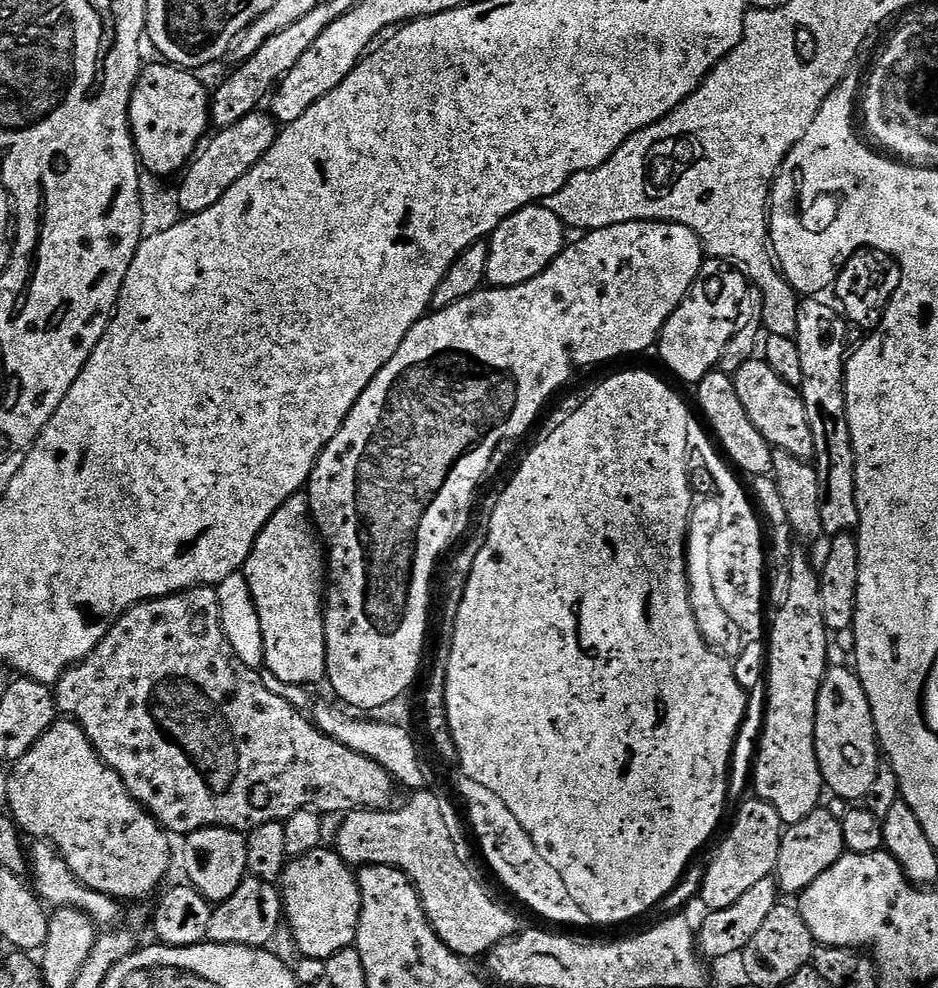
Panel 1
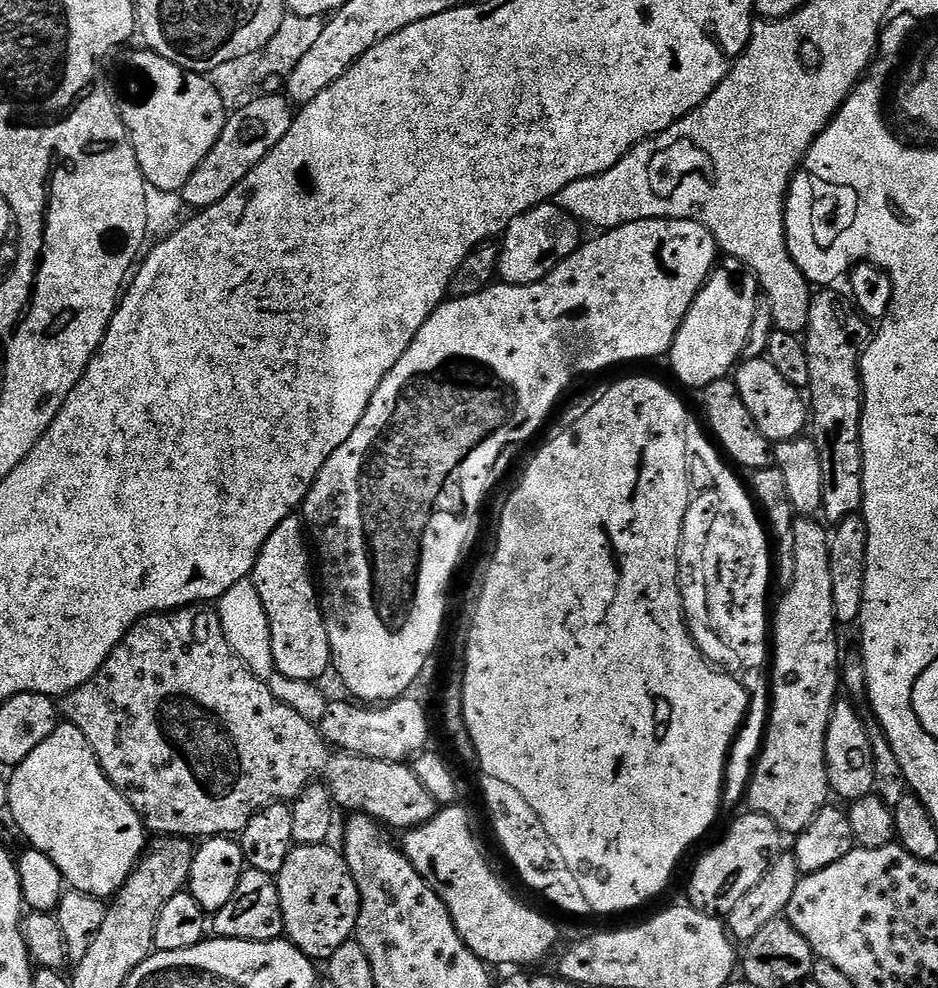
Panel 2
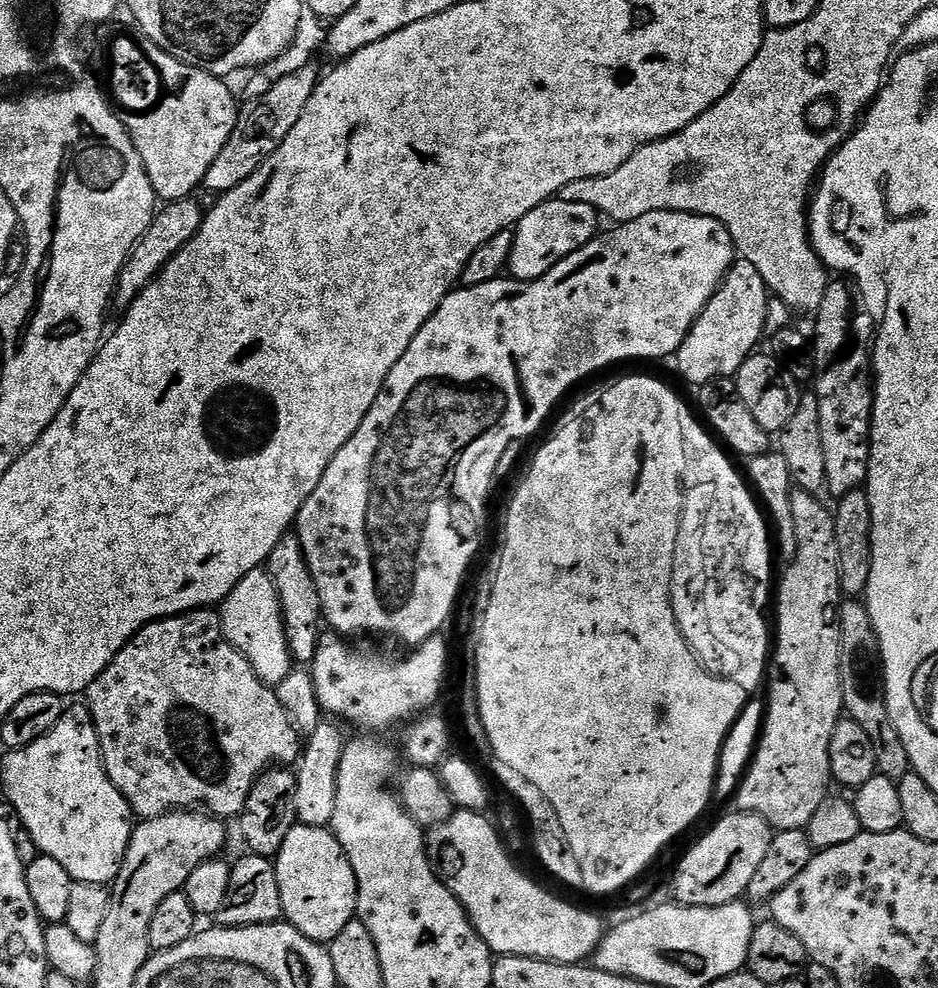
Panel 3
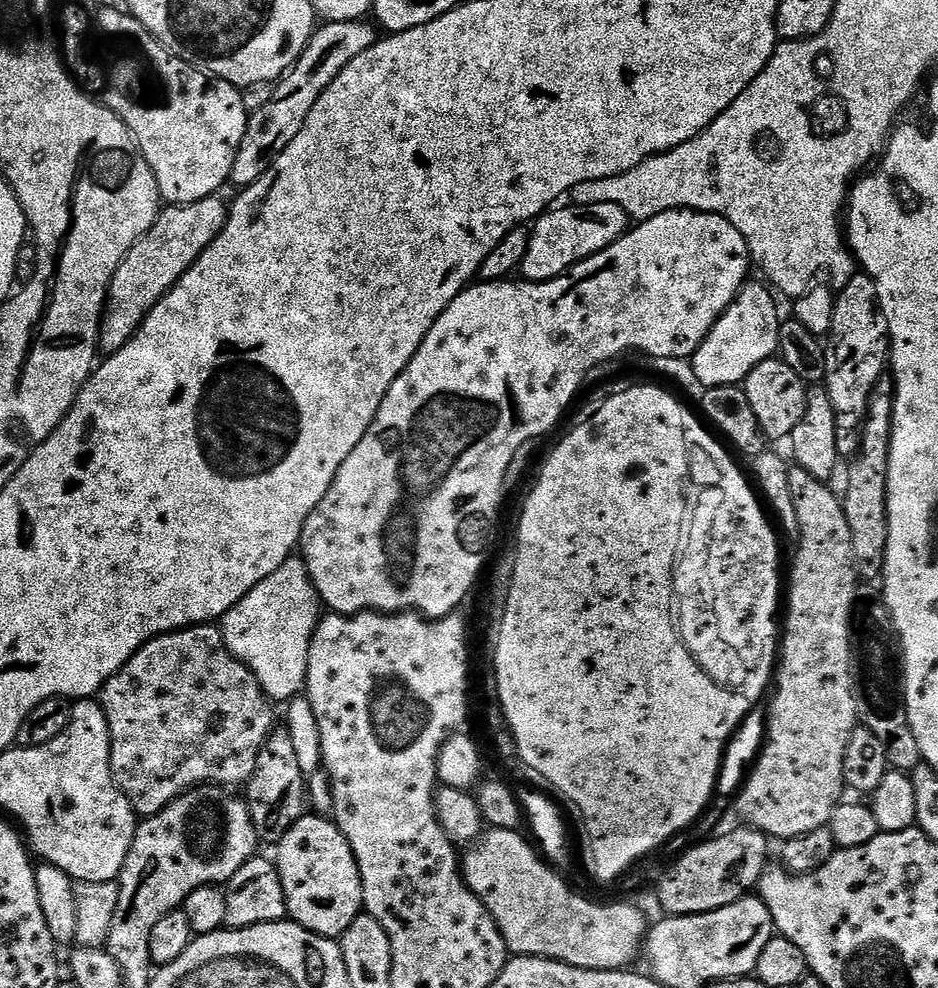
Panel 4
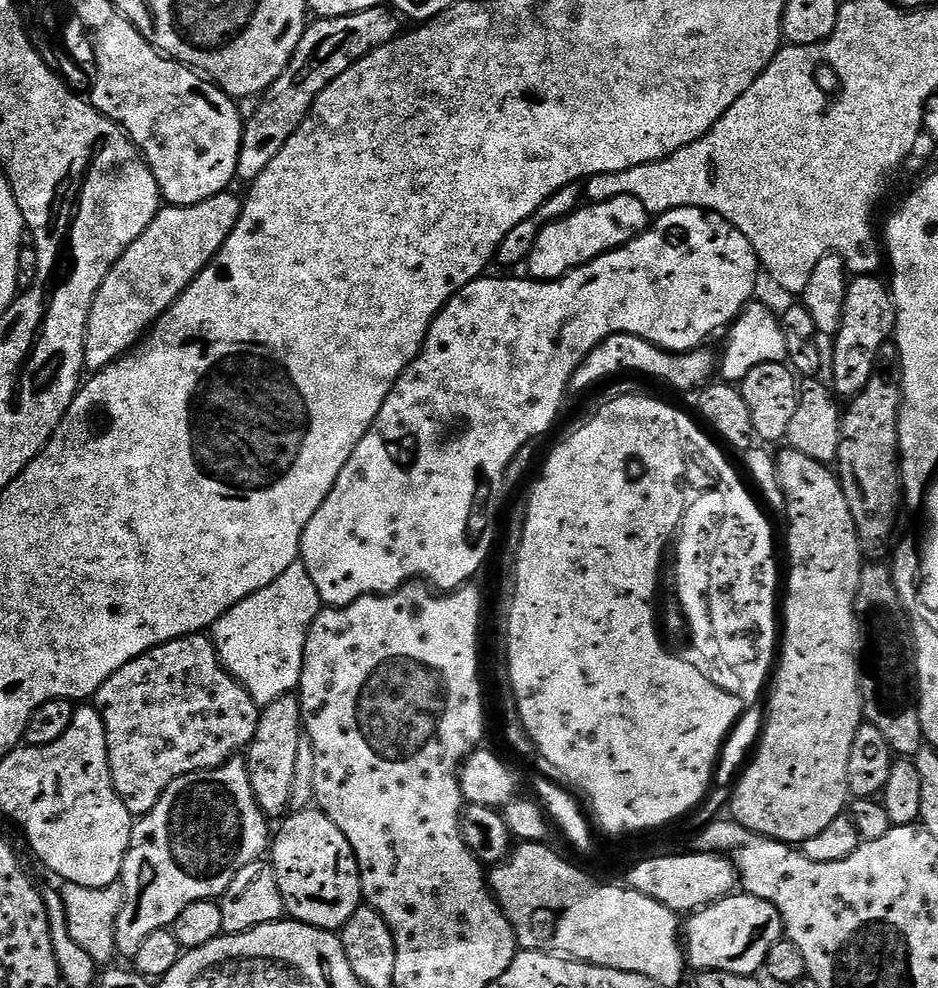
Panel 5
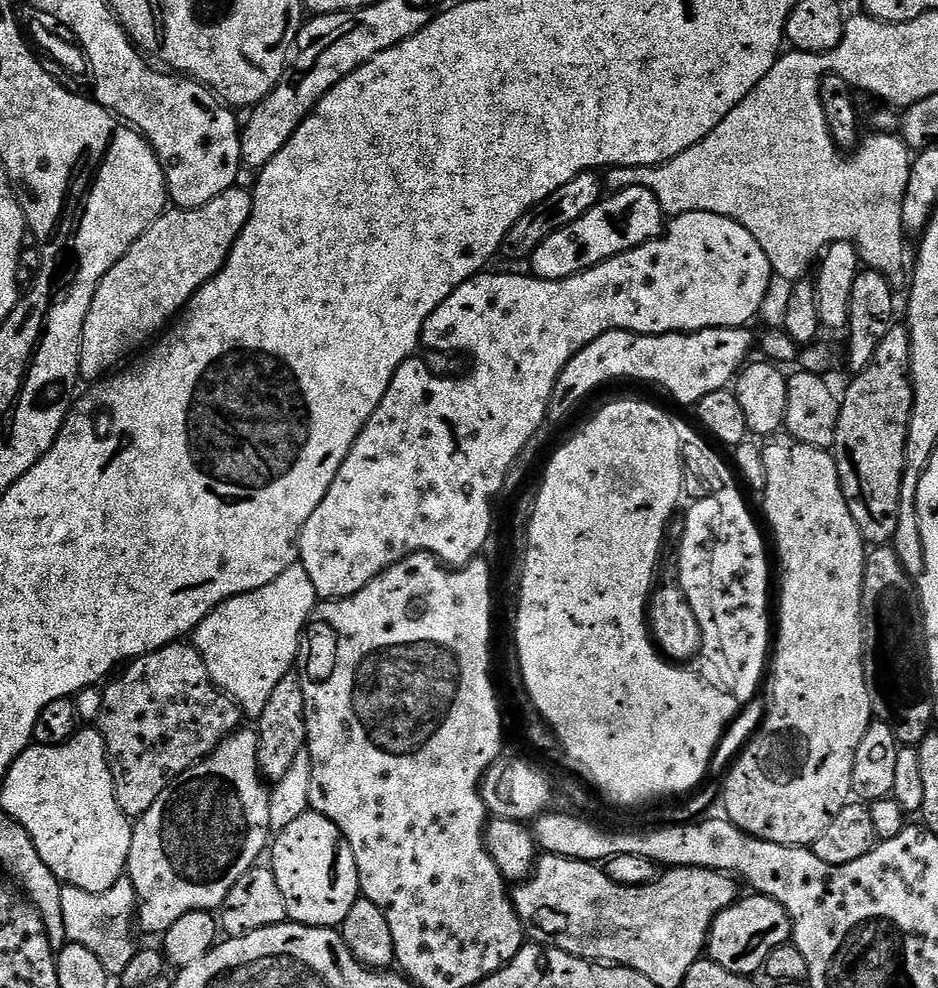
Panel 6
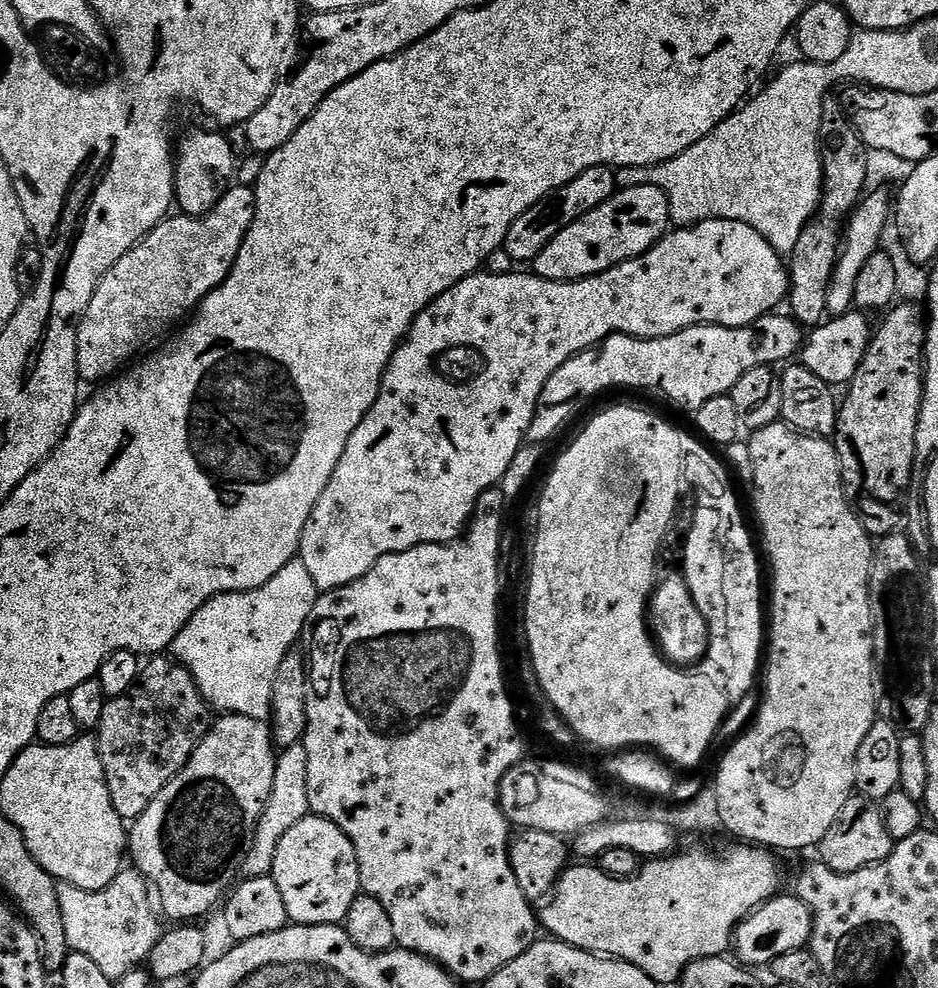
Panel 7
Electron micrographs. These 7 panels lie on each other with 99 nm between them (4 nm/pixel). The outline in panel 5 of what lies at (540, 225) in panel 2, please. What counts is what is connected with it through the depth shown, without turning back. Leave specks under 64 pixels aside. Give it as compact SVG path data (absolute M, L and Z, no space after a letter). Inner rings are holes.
M619 196L618 198L610 198L610 202L589 203L587 206L581 206L571 216L567 216L565 220L557 220L555 224L548 224L540 231L528 255L528 275L533 280L545 282L560 280L567 272L573 272L574 269L589 264L602 254L626 246L631 240L648 231L649 227L650 214L646 210L646 206L642 206L642 202L638 202L638 198Z

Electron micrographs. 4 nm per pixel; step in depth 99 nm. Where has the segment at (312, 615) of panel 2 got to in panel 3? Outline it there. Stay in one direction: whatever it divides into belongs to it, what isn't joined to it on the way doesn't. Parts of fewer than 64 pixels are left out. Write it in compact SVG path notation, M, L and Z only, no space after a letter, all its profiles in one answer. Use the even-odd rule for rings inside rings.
M294 534L283 536L270 554L266 571L276 584L280 611L284 613L284 632L288 636L288 649L297 665L308 666L316 658L322 635L322 613L318 590L308 572L300 540Z

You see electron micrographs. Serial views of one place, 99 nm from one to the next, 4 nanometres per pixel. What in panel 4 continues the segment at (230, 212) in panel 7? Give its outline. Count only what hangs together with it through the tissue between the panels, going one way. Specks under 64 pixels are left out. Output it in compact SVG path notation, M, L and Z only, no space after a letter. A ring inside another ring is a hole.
M215 195L190 204L167 205L161 209L154 226L136 240L108 287L97 340L103 355L117 352L132 337L145 314L180 280L227 224L228 206L220 199Z

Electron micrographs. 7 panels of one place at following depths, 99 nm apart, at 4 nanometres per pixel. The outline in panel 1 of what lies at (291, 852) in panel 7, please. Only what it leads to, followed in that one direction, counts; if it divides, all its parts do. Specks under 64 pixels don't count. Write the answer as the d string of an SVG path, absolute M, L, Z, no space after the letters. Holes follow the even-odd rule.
M321 846L315 848L312 852L307 852L301 856L289 859L288 865L284 867L284 875L282 877L282 899L284 901L284 920L286 921L286 928L292 931L292 940L296 943L297 950L301 952L299 955L309 960L326 961L334 954L338 954L338 950L353 947L356 942L356 931L360 925L360 887L356 881L357 873L340 857L339 852L333 850L331 847L328 848L327 846Z

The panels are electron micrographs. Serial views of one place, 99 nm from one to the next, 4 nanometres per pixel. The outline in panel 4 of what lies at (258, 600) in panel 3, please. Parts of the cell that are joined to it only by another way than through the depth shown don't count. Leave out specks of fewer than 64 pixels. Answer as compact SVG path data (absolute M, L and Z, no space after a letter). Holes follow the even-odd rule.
M292 555L274 574L262 578L222 618L222 644L258 678L269 701L287 702L305 691L308 651L316 625L322 619L322 601L312 584L304 557Z

